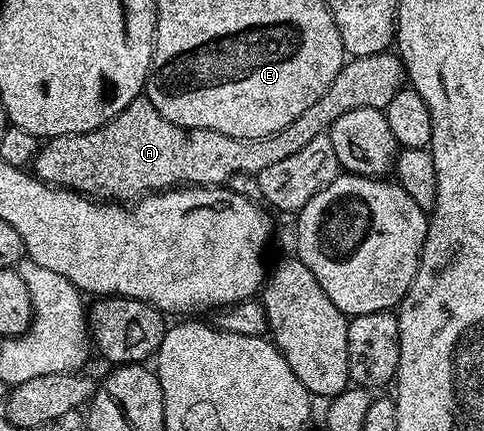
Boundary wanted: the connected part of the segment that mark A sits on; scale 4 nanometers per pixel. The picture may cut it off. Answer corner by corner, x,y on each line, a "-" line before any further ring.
385,52
361,58
349,57
338,72
338,76
334,76
334,84
330,84
330,88
326,88
326,92
318,96
318,101
310,104
310,108
306,108
306,112
302,112
302,116
298,116
294,124
282,128
282,132
274,132
270,136
261,138
235,138
213,130
191,130
179,126
166,120
166,116
162,116
162,112
158,112
158,108
150,104
147,96
141,96
130,100
130,104
126,104
126,108
122,108
122,112
118,112
118,116
114,116
105,126
85,134
67,134
47,139
37,149
34,173
36,177
49,182
51,186
77,190
90,198
111,200
116,204
132,204
149,194
182,186
223,186
236,174
258,175
262,172
262,168
270,168
270,164
278,164
278,160
284,160
286,156
300,152
302,148
306,148
306,144
310,144
310,140
314,140
314,136
327,134
332,122
346,112
358,108
374,108
383,112
405,82
404,64
395,53

